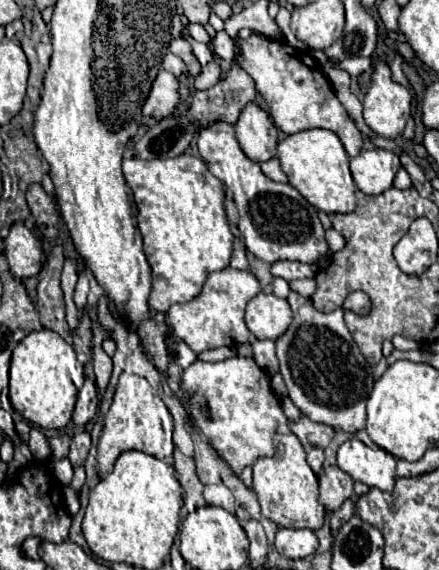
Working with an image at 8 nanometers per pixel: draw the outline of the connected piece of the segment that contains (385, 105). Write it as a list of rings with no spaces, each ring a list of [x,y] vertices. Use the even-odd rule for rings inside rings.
[[[377,60],[363,100],[363,118],[373,132],[385,138],[397,138],[411,112],[411,94],[405,86],[393,82],[391,68]]]

